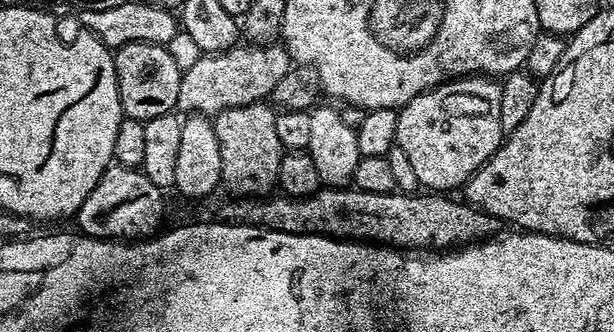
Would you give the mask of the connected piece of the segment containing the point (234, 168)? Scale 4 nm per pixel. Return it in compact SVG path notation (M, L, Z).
M261 102L222 110L212 120L222 150L222 184L232 191L233 197L264 198L277 187L278 166L286 149L278 138L276 114L271 103Z

